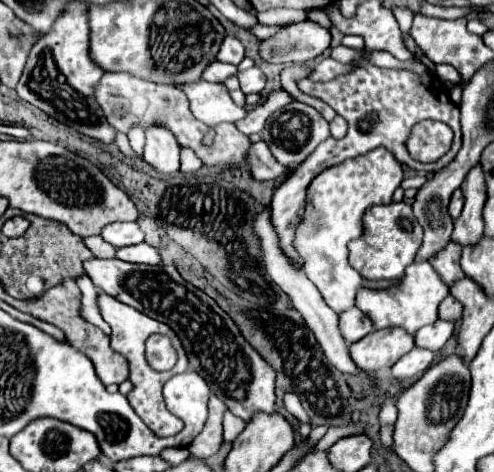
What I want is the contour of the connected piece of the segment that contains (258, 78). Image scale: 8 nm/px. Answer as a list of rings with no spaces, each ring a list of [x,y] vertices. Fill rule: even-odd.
[[[253,66],[253,68],[245,70],[245,72],[239,72],[237,76],[239,76],[239,86],[241,86],[241,90],[245,94],[261,92],[265,88],[265,74],[257,66]]]

